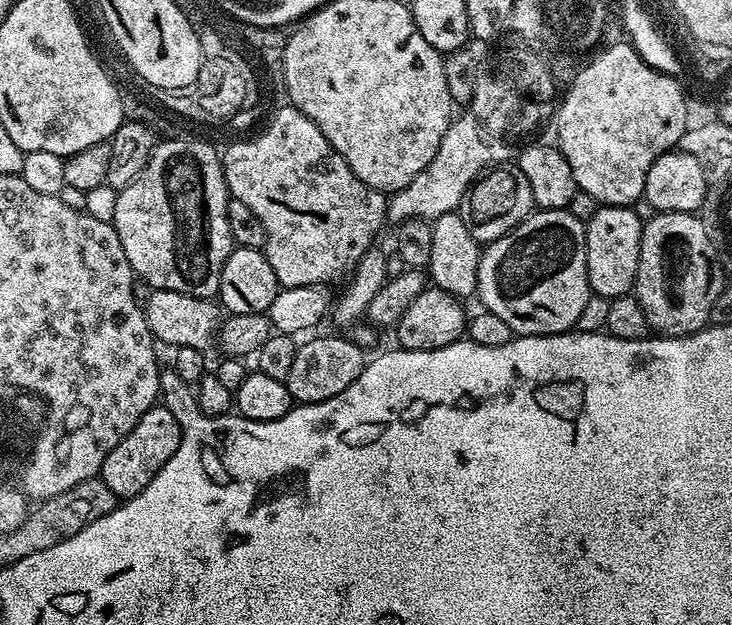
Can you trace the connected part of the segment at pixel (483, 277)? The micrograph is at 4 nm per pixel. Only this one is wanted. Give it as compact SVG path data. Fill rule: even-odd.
M567 210L533 211L514 231L481 251L476 296L487 311L503 318L517 337L573 331L589 295L586 224Z

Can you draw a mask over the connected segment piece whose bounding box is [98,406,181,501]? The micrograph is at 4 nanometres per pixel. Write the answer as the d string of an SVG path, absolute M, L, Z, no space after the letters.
M153 406L149 412L142 414L134 430L130 430L130 434L126 434L126 438L122 438L122 442L118 442L118 446L114 446L110 454L106 454L98 478L106 482L106 486L110 486L110 490L114 490L121 501L133 500L135 496L142 494L142 490L146 490L146 486L150 486L162 466L166 466L166 462L174 458L180 445L180 433L178 418L174 418L174 414L170 414L170 410L163 406Z

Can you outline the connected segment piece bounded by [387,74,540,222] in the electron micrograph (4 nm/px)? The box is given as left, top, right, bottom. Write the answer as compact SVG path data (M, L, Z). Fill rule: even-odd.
M486 74L481 75L477 80L473 90L473 98L461 112L464 113L461 116L459 113L452 123L448 125L446 134L442 138L434 158L430 158L427 166L406 187L391 193L388 200L387 219L389 221L422 220L431 222L438 219L442 214L457 211L462 198L468 193L469 186L475 182L481 172L485 171L489 166L506 164L513 159L514 148L512 152L511 146L508 145L508 139L511 138L512 131L528 132L540 120L540 108L538 105L531 104L528 100L519 100L506 85L499 84L496 80L491 80Z

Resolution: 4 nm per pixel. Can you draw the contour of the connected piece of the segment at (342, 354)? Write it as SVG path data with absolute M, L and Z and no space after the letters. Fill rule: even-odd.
M316 336L301 343L294 354L294 366L287 380L288 389L297 405L326 402L346 390L362 374L366 363L365 349L355 339L344 336Z

